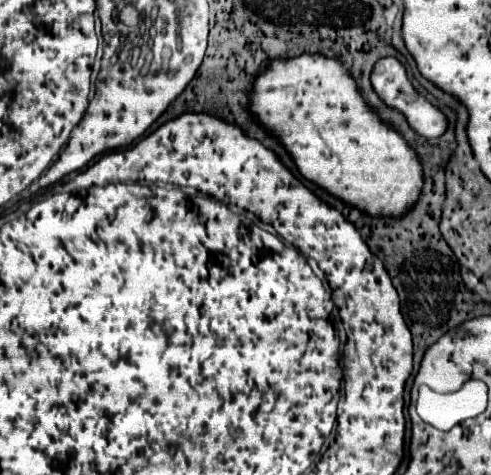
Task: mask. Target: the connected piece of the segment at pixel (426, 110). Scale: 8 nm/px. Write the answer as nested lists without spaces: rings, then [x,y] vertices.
[[[386,56],[386,58],[380,58],[374,66],[374,72],[372,72],[372,86],[374,90],[378,92],[378,96],[392,108],[398,108],[400,112],[404,112],[404,116],[408,118],[410,126],[422,134],[424,138],[438,138],[446,132],[448,128],[448,120],[446,116],[442,114],[440,108],[436,108],[434,104],[430,104],[424,96],[418,94],[418,90],[412,86],[412,82],[408,80],[406,76],[406,68],[392,56]]]

